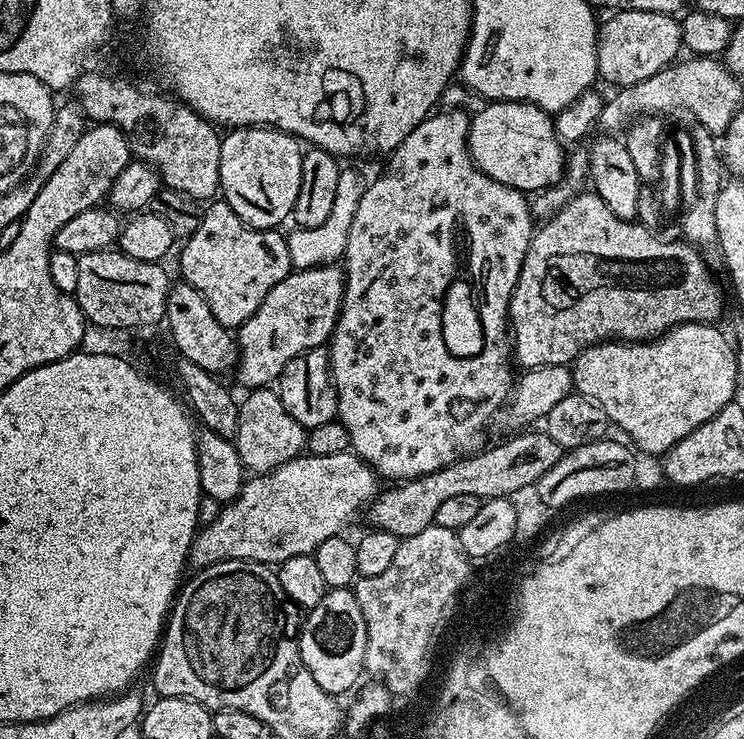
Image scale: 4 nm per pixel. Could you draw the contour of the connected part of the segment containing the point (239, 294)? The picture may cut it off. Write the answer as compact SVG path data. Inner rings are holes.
M212 202L203 209L198 230L194 230L194 234L183 241L184 249L180 252L183 283L194 286L194 290L198 290L202 298L206 298L206 306L214 310L214 318L218 318L224 328L239 329L240 325L260 309L266 294L270 294L270 290L274 290L274 286L278 286L278 282L282 282L282 278L293 271L287 239L283 235L279 236L280 234L276 230L251 228L249 224L242 222L242 218L238 218L238 214L234 214L234 210L230 210L228 204Z

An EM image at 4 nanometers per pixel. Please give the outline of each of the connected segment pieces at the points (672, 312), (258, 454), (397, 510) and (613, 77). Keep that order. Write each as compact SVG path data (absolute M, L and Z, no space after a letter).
M584 190L579 194L573 195L572 199L564 205L563 208L559 209L555 214L549 215L548 220L544 225L537 227L532 234L532 241L528 247L528 253L526 258L522 262L522 270L520 271L520 277L516 283L516 288L512 292L512 297L510 298L510 306L508 307L508 319L510 321L510 339L514 345L514 360L517 365L521 364L521 369L527 370L530 368L537 368L538 366L558 366L559 364L571 365L575 361L576 357L580 355L581 352L585 352L588 348L592 347L594 344L602 344L605 342L639 342L641 340L655 340L657 336L664 335L665 332L675 328L677 324L711 324L713 322L719 321L719 316L724 312L724 292L720 289L720 284L718 281L712 277L712 272L708 269L708 264L705 257L702 255L700 249L695 248L693 244L685 242L683 239L677 238L677 240L659 240L657 233L650 229L644 228L643 224L639 222L633 222L631 220L620 220L618 214L614 214L614 210L610 210L610 206L606 206L606 202L602 202L602 198L597 196L595 191Z
M275 387L254 388L245 396L248 397L239 401L240 413L234 443L249 473L269 472L305 451L306 429L290 418L290 410L282 406L282 398Z
M524 430L521 436L512 436L509 440L504 440L501 444L496 444L493 448L485 447L483 450L447 464L445 468L439 468L437 472L431 472L425 476L417 476L415 480L405 480L397 483L379 493L367 509L369 525L386 530L390 534L398 537L413 536L420 531L426 530L431 524L436 523L438 506L446 502L446 498L454 498L457 494L474 494L482 502L486 500L503 500L515 497L515 492L520 492L523 488L531 489L546 474L546 470L551 470L553 466L558 466L558 462L565 454L565 448L558 446L554 438L548 436L547 431L532 432L536 430Z
M616 10L609 16L612 17L598 28L598 76L601 81L613 84L613 89L646 82L646 78L669 67L682 52L680 20L675 15L650 10Z

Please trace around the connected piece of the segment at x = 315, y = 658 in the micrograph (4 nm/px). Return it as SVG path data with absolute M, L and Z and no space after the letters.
M352 588L328 589L318 606L307 609L298 637L306 670L314 674L314 682L318 682L324 692L337 698L343 697L343 692L351 693L361 683L360 676L365 675L367 641L366 618L362 618L362 606L358 606L358 598Z

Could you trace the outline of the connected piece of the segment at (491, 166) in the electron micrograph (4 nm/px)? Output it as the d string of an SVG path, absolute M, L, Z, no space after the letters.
M493 100L486 106L486 110L473 115L468 125L468 152L472 161L484 174L494 178L494 182L502 182L525 194L539 194L555 188L566 175L566 148L556 133L553 113L526 102Z

